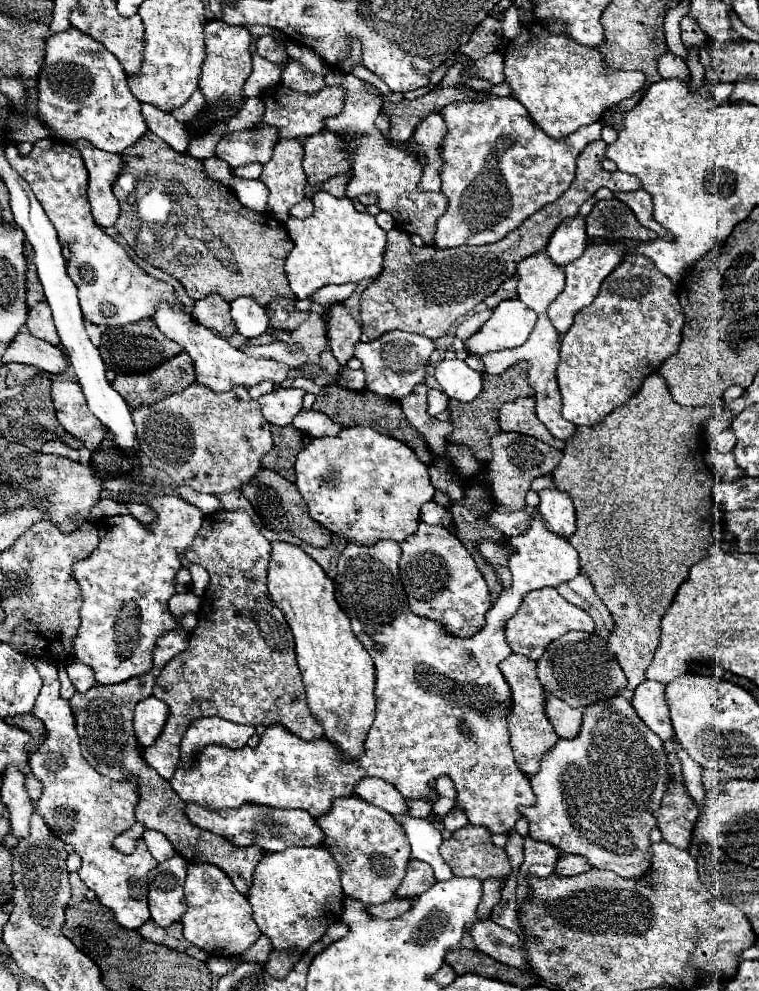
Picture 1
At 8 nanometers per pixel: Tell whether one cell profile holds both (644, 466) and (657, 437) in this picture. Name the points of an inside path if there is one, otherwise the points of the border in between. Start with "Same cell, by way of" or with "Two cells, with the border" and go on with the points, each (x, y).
Same cell, by way of (654, 454)

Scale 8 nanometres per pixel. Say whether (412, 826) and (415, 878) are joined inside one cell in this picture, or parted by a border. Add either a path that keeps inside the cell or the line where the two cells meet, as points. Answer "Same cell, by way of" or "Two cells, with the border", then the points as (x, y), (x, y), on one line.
Two cells, with the border (412, 857), (416, 858), (417, 860), (422, 860), (423, 862), (427, 862), (427, 864), (429, 864), (429, 866), (433, 868), (435, 878), (438, 881)

